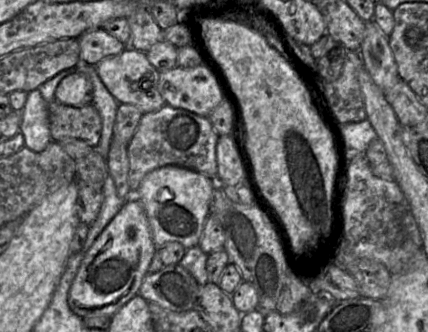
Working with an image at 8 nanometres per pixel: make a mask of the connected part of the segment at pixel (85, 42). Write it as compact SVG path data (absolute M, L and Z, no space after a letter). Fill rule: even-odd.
M97 28L82 34L78 38L80 61L89 65L97 65L107 57L121 53L127 45L110 35L103 28Z

